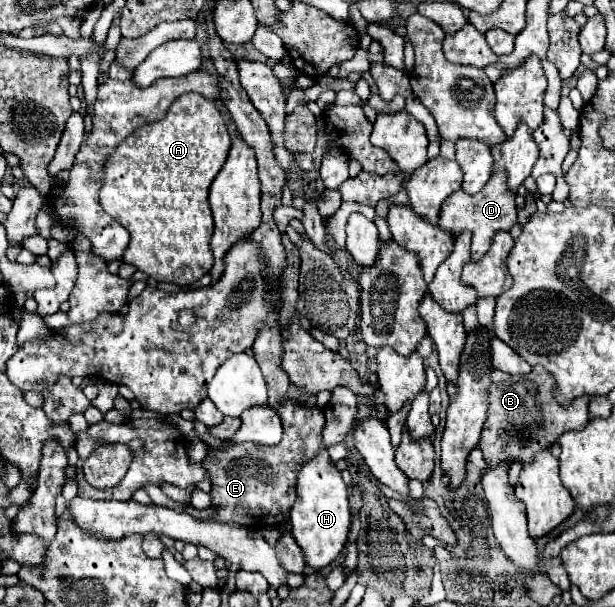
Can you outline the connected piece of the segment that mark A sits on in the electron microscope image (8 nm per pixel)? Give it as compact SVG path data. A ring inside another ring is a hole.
M190 92L180 96L162 120L144 124L114 150L104 166L100 204L130 232L130 244L122 258L126 264L136 266L140 272L152 276L158 282L174 282L178 286L188 286L210 272L214 264L210 250L214 222L208 204L208 188L222 170L230 146L232 140L216 104L206 100L202 94Z

